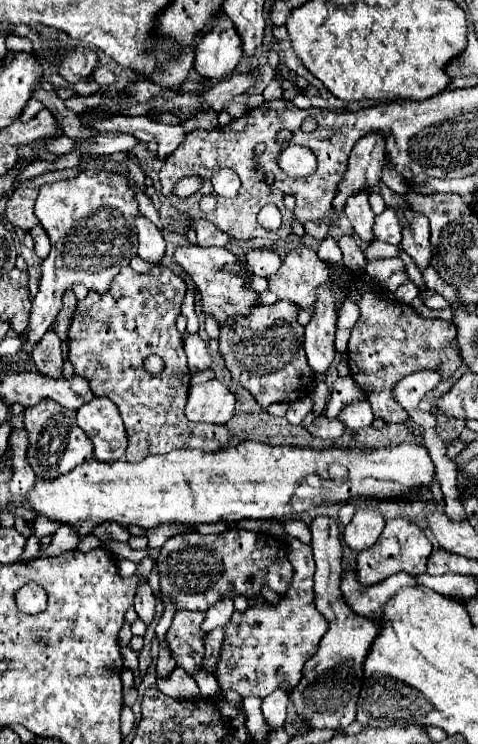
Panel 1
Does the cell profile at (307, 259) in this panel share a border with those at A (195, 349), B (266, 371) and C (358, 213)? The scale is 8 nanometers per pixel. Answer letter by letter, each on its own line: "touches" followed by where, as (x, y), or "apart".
A: apart
B: touches (290, 301)
C: apart

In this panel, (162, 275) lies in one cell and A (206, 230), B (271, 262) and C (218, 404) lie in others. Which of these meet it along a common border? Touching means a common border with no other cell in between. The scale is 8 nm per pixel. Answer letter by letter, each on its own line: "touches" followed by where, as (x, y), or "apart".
A: apart
B: apart
C: touches (199, 421)

